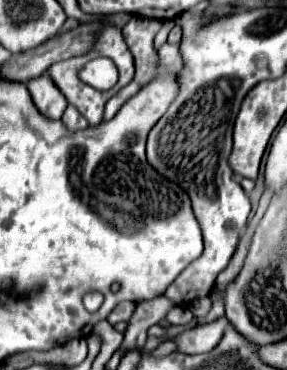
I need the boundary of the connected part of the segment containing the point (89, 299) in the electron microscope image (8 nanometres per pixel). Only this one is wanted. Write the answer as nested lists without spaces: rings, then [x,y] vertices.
[[[90,291],[90,293],[84,295],[82,301],[84,301],[84,307],[86,307],[90,313],[96,313],[98,307],[100,307],[100,303],[102,303],[102,295],[100,295],[98,291]]]

